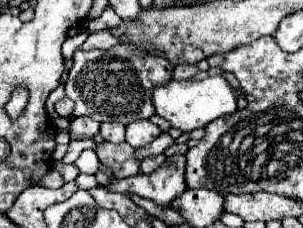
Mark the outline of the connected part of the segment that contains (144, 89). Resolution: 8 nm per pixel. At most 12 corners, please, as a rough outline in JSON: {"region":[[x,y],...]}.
{"region":[[120,42],[78,50],[72,118],[130,124],[172,80],[162,56]]}

